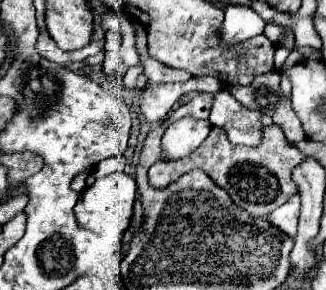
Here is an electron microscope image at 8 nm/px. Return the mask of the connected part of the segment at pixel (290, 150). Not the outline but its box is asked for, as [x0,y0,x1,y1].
[150,126,306,216]

